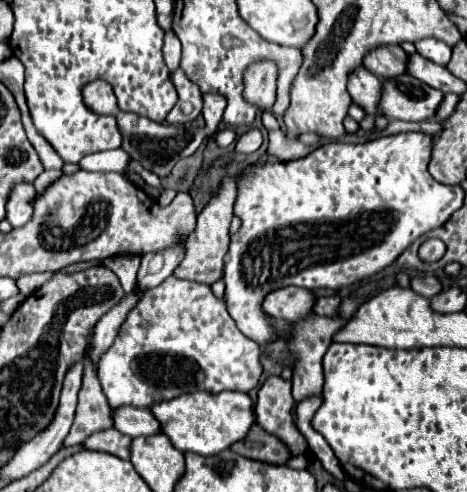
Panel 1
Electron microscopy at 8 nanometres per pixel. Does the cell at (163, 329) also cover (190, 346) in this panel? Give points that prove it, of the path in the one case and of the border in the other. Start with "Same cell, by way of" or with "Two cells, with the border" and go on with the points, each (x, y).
Same cell, by way of (160, 344)

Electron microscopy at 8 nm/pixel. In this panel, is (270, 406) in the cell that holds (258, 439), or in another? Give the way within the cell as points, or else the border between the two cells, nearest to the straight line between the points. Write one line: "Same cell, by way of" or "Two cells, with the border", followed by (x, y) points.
Two cells, with the border (256, 424), (262, 430), (280, 439), (281, 443), (285, 444), (291, 457)

